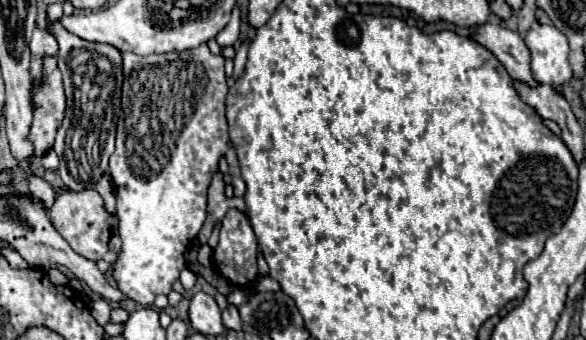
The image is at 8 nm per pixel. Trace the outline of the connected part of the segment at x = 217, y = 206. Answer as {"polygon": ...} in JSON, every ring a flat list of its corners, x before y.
{"polygon":[[217,171,211,179,211,185,209,185,209,195,207,195,207,217,205,217,205,223,197,235,197,241,203,245,207,243,209,235,211,235,211,229,217,221,221,221,225,217,225,211,230,208,237,208,242,212,246,210,246,204,244,198,233,196,231,199,225,197,225,183,223,180,223,173]]}

